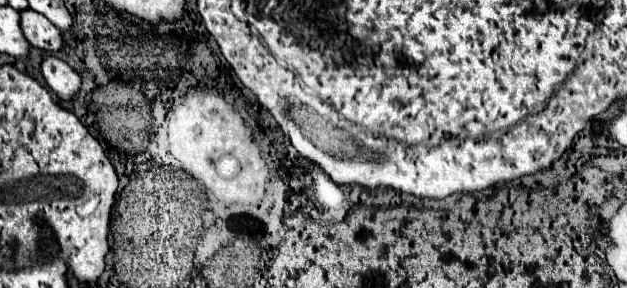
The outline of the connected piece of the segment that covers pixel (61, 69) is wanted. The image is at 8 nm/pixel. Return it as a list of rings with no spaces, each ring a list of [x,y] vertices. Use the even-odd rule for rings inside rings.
[[[49,55],[43,59],[41,71],[43,71],[47,85],[53,89],[53,93],[57,93],[57,97],[61,101],[73,101],[75,99],[75,95],[81,89],[81,77],[67,63]]]

